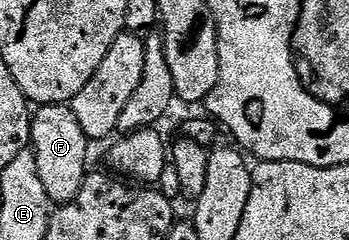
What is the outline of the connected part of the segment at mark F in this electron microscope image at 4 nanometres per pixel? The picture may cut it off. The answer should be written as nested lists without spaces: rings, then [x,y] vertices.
[[[49,103],[40,106],[31,117],[30,146],[35,153],[37,173],[41,176],[41,185],[49,193],[52,204],[71,203],[81,193],[81,185],[87,180],[87,134],[81,129],[77,117],[70,106],[61,103]]]

